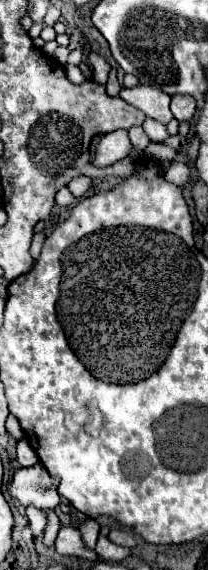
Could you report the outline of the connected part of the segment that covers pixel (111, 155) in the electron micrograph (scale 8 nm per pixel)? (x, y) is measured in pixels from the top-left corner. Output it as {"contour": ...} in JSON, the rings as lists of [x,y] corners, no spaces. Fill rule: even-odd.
{"contour":[[[115,130],[101,138],[93,164],[95,166],[111,166],[111,164],[127,158],[129,152],[131,152],[131,142],[127,136],[127,130]]]}

